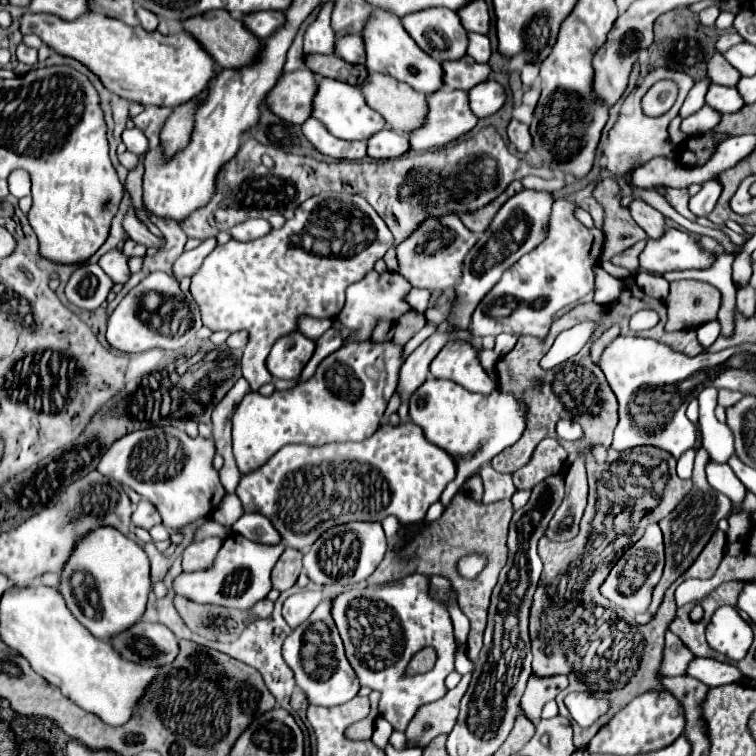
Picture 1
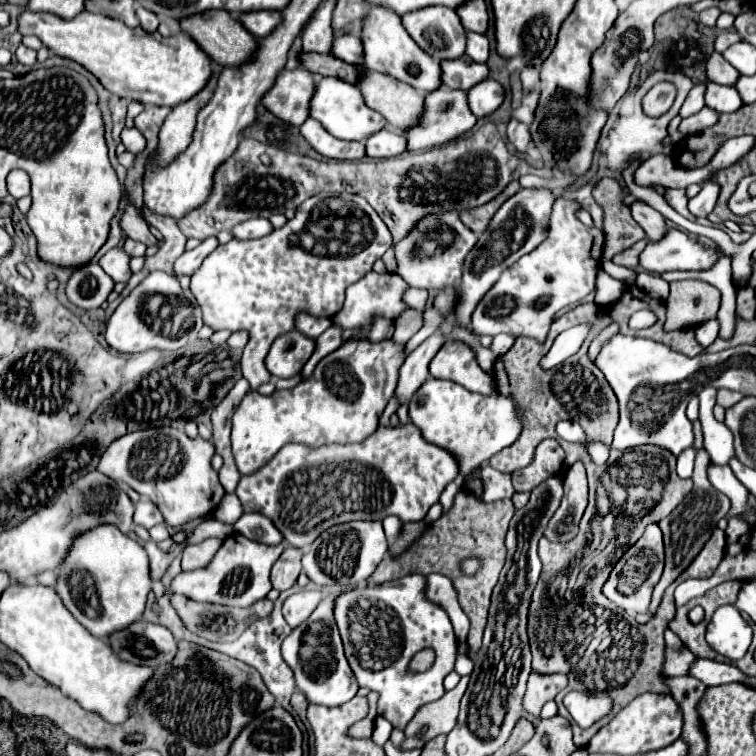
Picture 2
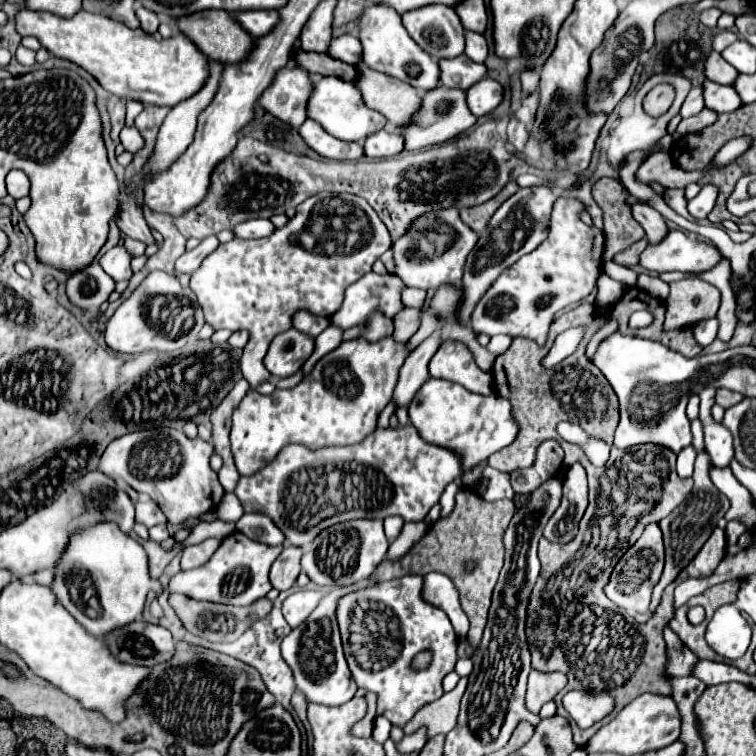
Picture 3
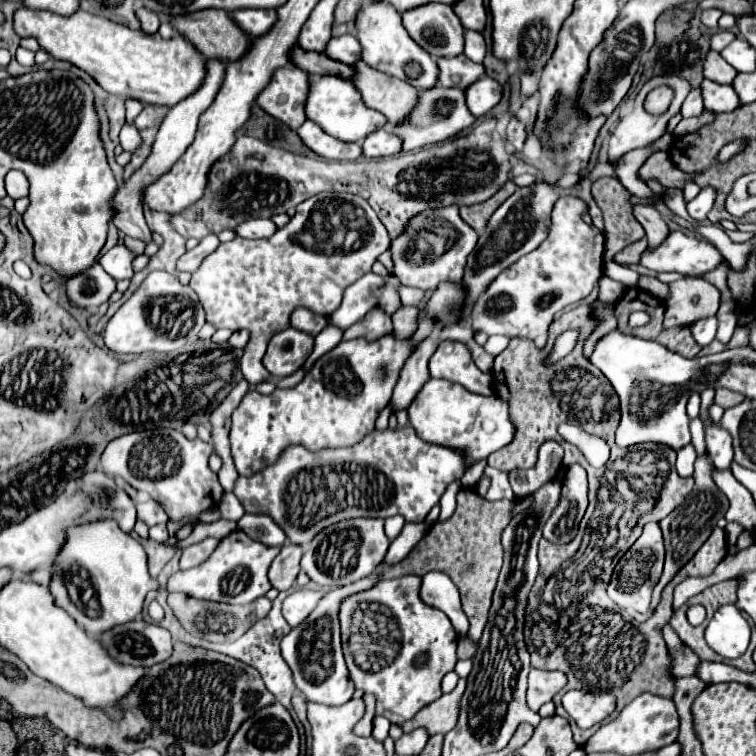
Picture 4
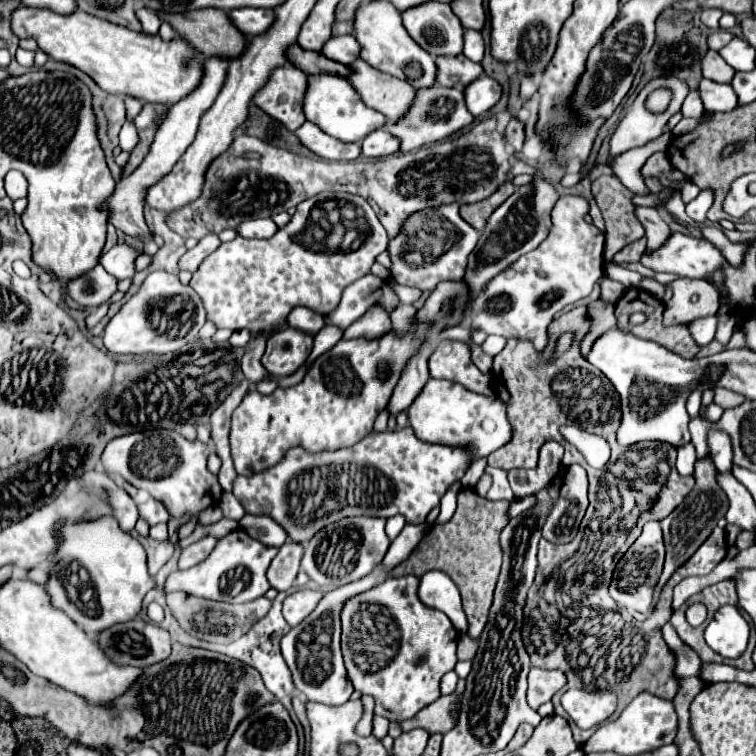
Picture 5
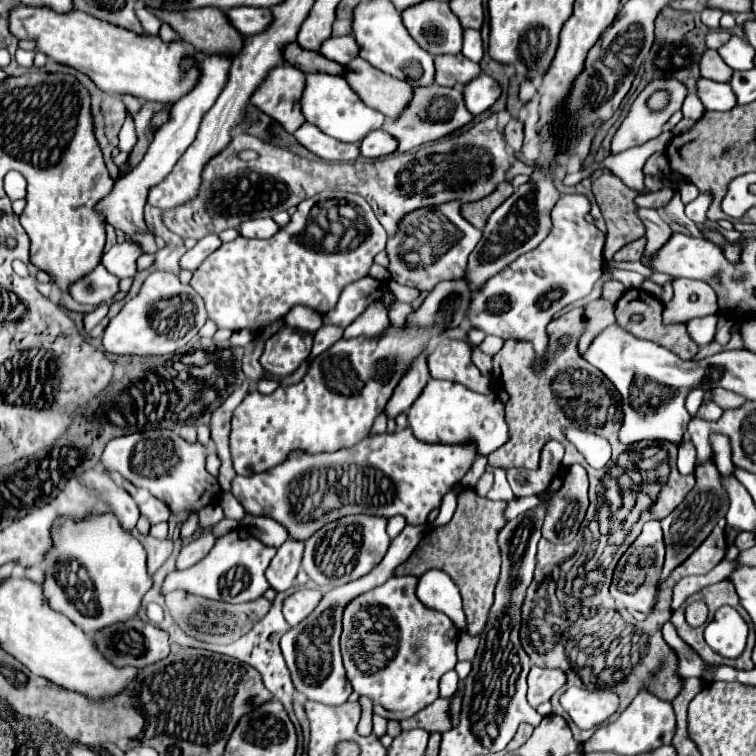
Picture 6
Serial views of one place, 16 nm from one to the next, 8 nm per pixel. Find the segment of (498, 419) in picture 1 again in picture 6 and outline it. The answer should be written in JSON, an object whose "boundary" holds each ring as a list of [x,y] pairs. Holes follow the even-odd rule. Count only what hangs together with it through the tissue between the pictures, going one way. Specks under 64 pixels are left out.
{"boundary":[[[428,380],[422,394],[408,410],[408,424],[422,442],[474,444],[478,456],[488,456],[510,440],[504,404],[496,396],[484,396],[448,380]],[[454,486],[444,498],[442,498],[442,504],[440,504],[440,514],[438,514],[438,518],[434,520],[432,526],[440,526],[440,524],[446,524],[450,518],[452,518],[452,514],[454,514],[454,508],[456,508],[456,490],[458,490],[458,486]]]}

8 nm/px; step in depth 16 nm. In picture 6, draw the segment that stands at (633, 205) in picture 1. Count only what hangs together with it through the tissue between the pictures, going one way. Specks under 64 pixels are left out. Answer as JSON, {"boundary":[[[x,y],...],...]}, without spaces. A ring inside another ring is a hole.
{"boundary":[[[638,208],[638,218],[642,220],[644,228],[646,228],[646,256],[652,256],[652,252],[656,252],[658,248],[662,248],[662,244],[668,240],[668,236],[672,236],[670,226],[662,220],[660,212],[654,208]]]}

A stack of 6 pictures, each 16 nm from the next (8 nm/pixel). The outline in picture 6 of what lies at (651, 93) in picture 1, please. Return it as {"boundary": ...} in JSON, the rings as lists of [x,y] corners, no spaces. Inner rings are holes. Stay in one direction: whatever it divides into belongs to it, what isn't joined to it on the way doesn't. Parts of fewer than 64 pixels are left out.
{"boundary":[[[658,90],[658,92],[654,92],[650,98],[648,98],[648,108],[650,110],[664,110],[666,108],[666,104],[668,104],[668,100],[670,100],[670,94],[666,92],[666,90]]]}

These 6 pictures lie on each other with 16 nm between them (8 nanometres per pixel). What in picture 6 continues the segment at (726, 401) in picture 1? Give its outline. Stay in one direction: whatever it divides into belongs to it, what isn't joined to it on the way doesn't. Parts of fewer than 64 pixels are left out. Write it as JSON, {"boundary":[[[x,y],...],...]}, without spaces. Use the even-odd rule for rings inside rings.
{"boundary":[[[714,388],[712,392],[714,392],[712,400],[714,400],[720,408],[724,408],[724,410],[728,410],[728,408],[736,408],[738,404],[744,404],[744,402],[746,402],[744,396],[734,394],[734,392],[730,392],[730,390],[724,390],[724,388]]]}

